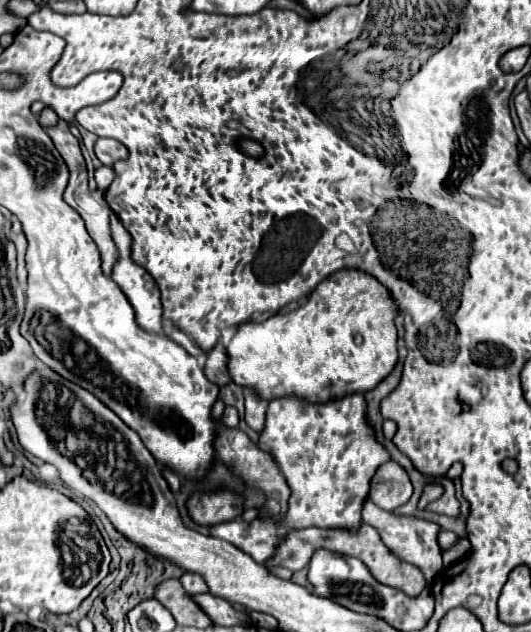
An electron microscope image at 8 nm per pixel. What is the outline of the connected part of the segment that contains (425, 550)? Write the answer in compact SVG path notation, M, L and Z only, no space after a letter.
M366 499L362 509L362 522L378 529L382 541L394 551L400 559L414 563L416 567L422 569L426 581L432 585L434 577L442 571L442 549L438 543L438 533L442 531L438 523L432 523L428 519L420 517L404 517L404 515L394 515L394 513L384 511L377 507L370 499Z

